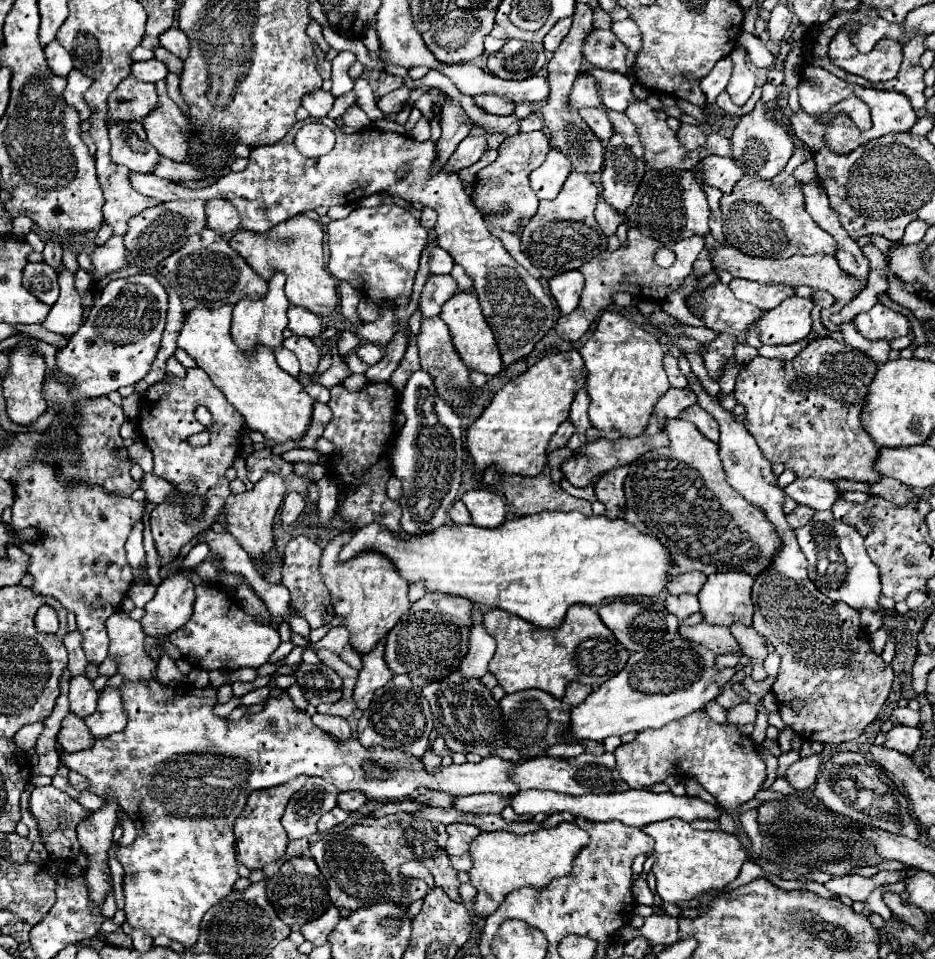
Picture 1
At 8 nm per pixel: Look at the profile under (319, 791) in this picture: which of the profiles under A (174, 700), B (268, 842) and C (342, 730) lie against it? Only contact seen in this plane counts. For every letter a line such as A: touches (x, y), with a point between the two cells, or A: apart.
A: touches (326, 780)
B: touches (285, 808)
C: apart

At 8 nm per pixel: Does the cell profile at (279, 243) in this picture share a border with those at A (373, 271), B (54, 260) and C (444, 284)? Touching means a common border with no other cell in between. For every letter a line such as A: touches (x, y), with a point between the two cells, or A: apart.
A: touches (331, 274)
B: apart
C: apart

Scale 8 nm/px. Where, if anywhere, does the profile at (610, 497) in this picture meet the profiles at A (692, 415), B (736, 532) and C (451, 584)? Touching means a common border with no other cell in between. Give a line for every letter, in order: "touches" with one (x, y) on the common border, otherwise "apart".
A: apart
B: touches (623, 487)
C: touches (612, 518)

